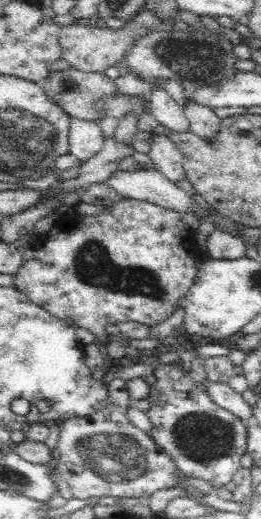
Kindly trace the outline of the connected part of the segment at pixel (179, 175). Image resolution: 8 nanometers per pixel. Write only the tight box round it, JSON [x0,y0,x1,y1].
[148,134,186,184]

